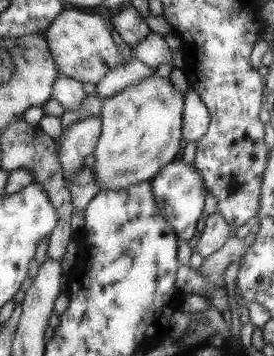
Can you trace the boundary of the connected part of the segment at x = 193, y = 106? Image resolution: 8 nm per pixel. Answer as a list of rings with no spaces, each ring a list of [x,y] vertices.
[[[190,87],[185,100],[185,127],[182,128],[185,140],[187,142],[199,141],[200,138],[205,137],[210,121],[210,111],[198,93]]]

